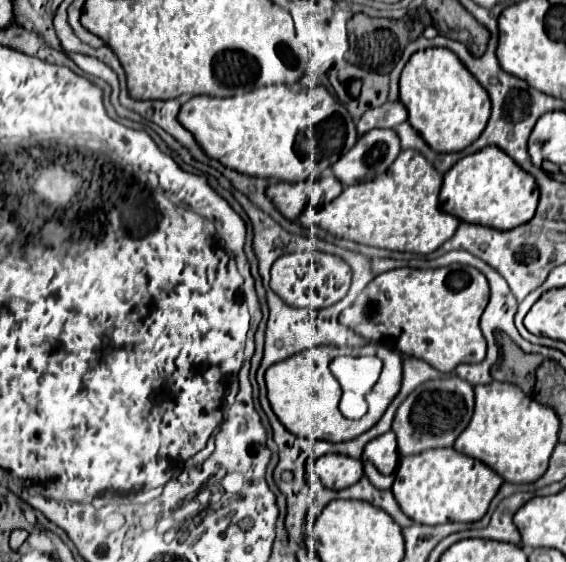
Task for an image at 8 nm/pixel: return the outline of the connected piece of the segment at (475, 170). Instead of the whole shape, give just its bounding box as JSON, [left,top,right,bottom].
[439,146,539,230]

